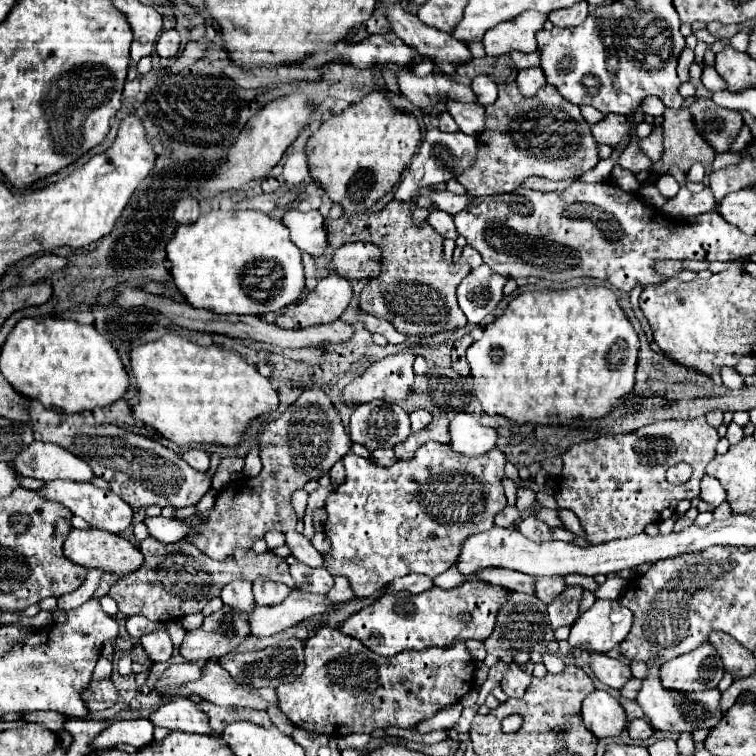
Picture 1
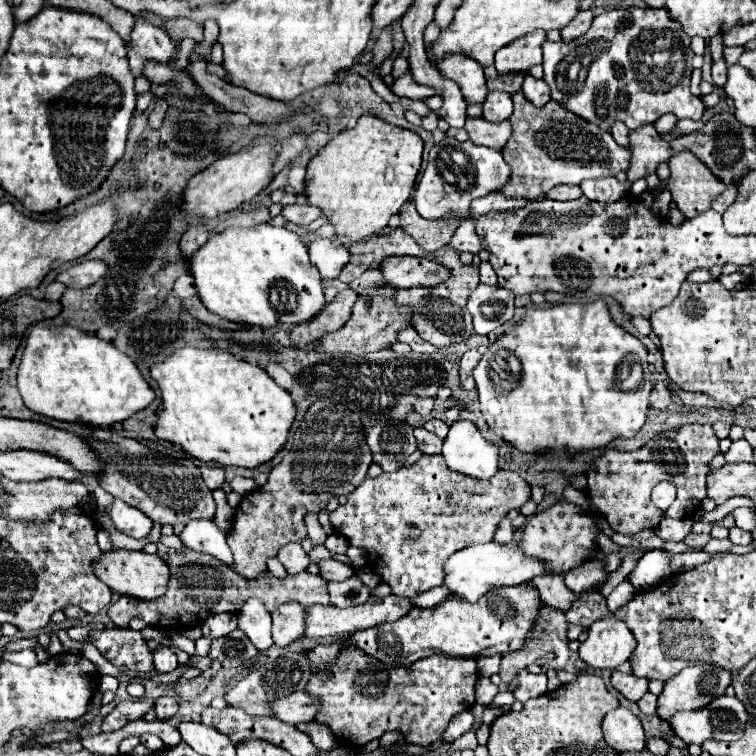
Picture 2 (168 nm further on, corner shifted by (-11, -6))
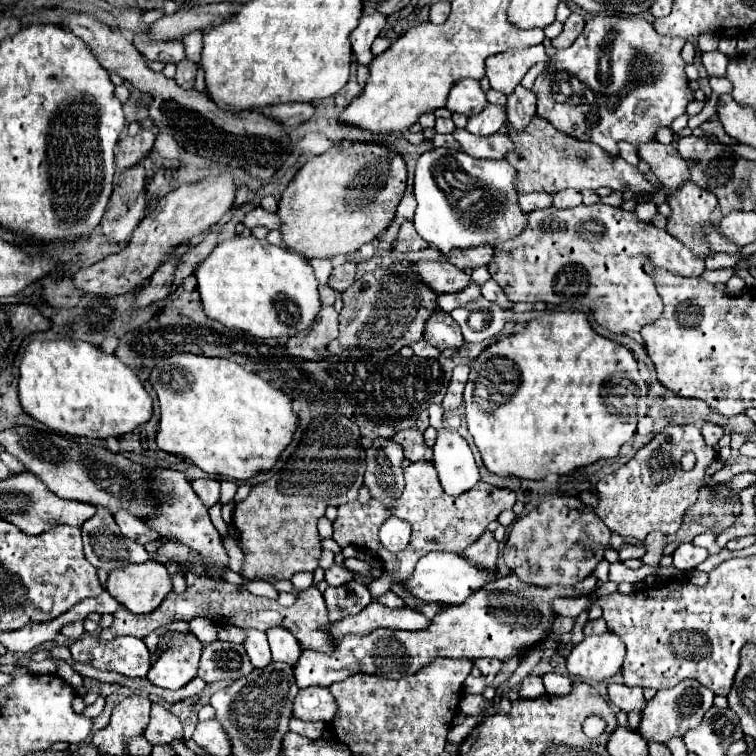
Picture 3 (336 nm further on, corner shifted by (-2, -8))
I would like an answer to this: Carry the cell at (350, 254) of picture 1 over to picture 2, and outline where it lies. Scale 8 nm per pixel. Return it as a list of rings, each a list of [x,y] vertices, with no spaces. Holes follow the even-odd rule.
[[[386,257],[380,263],[384,283],[390,287],[416,287],[438,285],[448,279],[448,269],[424,257]]]

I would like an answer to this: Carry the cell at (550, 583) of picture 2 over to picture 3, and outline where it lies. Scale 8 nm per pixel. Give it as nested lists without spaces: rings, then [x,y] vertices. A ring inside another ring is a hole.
[[[563,597],[563,599],[555,599],[551,605],[557,615],[577,617],[589,609],[589,597]]]

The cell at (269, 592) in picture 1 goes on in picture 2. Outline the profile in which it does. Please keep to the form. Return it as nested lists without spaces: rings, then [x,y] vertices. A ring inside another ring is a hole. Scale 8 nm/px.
[[[296,603],[280,605],[272,615],[272,639],[276,645],[286,647],[304,633],[304,607]]]

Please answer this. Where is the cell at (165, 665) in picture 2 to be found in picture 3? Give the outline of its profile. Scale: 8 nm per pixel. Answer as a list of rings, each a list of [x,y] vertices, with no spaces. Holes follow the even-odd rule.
[[[170,632],[167,638],[181,638],[181,649],[165,651],[155,663],[155,667],[151,667],[151,671],[147,673],[147,679],[157,687],[181,689],[183,685],[187,685],[191,679],[197,677],[201,643],[192,633]],[[189,673],[191,679],[185,679],[189,677]]]

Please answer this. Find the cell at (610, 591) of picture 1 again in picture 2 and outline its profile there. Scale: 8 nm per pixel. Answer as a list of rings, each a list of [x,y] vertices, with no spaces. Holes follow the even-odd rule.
[[[622,581],[608,597],[606,597],[606,601],[608,601],[608,609],[614,613],[618,607],[622,607],[622,605],[626,605],[632,597],[634,597],[634,587],[632,587],[632,583],[630,581]]]

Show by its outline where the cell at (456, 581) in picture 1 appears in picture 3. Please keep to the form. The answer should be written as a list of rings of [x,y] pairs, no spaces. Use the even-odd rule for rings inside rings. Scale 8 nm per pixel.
[[[387,591],[385,595],[381,595],[381,597],[373,599],[373,601],[379,601],[379,603],[383,603],[383,605],[387,605],[387,607],[405,607],[403,599],[397,597],[393,591]]]

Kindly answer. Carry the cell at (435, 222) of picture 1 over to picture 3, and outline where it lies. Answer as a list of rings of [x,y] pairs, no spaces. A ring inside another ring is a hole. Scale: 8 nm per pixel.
[[[481,245],[481,247],[473,247],[473,249],[465,249],[465,251],[453,251],[451,257],[447,257],[447,261],[451,261],[453,265],[457,265],[459,269],[475,269],[481,265],[489,265],[493,261],[493,247],[491,245]]]

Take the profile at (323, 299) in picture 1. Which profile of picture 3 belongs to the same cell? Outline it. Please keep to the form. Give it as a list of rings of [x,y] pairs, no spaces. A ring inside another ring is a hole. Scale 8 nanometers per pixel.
[[[323,307],[321,313],[317,315],[315,323],[307,331],[303,331],[287,341],[289,355],[299,357],[299,359],[307,359],[307,361],[325,359],[327,357],[327,343],[331,339],[335,339],[339,333],[337,327],[339,327],[337,311],[333,307]]]

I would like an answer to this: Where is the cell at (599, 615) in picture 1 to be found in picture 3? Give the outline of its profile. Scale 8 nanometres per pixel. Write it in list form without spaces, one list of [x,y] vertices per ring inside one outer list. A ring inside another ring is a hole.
[[[587,635],[567,657],[567,671],[573,677],[605,681],[621,669],[623,659],[625,645],[617,635]]]

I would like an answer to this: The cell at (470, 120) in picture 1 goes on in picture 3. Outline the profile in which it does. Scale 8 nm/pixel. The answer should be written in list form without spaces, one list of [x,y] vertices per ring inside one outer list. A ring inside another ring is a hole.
[[[455,129],[453,137],[461,143],[461,149],[475,159],[503,159],[507,153],[515,149],[515,143],[507,133],[477,137],[467,129]]]

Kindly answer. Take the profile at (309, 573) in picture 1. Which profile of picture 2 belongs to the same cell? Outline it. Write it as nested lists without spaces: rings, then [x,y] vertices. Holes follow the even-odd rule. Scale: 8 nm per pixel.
[[[354,575],[340,583],[328,583],[328,595],[330,603],[334,603],[336,607],[350,607],[366,603],[370,597],[370,589]]]

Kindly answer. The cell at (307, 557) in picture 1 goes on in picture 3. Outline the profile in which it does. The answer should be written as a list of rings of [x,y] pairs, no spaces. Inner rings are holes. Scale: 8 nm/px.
[[[333,565],[331,569],[325,571],[325,581],[327,581],[331,587],[339,587],[339,585],[351,581],[353,577],[355,577],[355,573],[349,571],[349,569],[345,569],[343,565]]]

